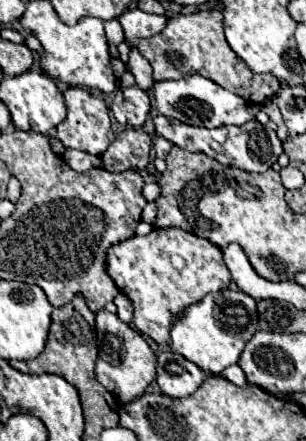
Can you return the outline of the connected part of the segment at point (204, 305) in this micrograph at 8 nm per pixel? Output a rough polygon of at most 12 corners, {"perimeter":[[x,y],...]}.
{"perimeter":[[226,288],[170,326],[178,354],[218,374],[254,336],[256,300]]}

